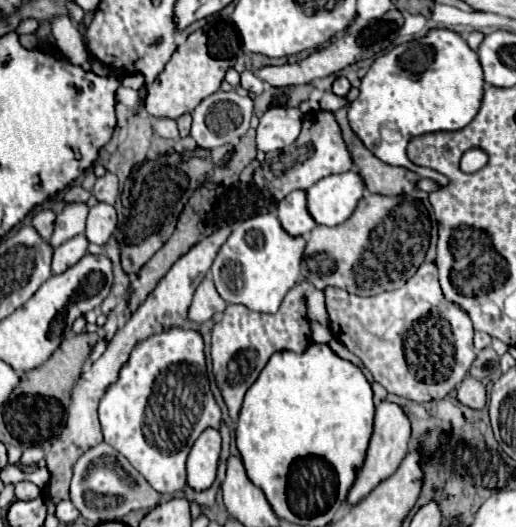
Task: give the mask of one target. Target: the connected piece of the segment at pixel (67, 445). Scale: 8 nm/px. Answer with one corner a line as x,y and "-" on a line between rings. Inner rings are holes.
223,226
219,230
215,230
211,236
203,238
201,242
197,242
187,254
183,254
173,266
171,270
161,278
161,282
157,284
157,288
147,296
147,300
133,312
133,316
127,320
127,324
123,328
119,328
115,332
115,336
111,338
107,350
103,352
103,356
99,360
95,360
91,364
91,368
87,372
81,374
79,382
73,388
71,394
71,406
66,410
64,424
62,425
58,439
51,441
51,448
48,451
45,460
47,460
47,470
51,472
51,480
45,488
45,496
47,500
51,500
53,504
67,500
69,498
69,482
71,482
71,468
77,462
77,458
97,446
103,440
101,434
101,426
99,426
99,418
97,418
97,406
101,396
105,394
105,390
117,382
119,378
119,370
127,364
129,354
133,352
133,348
143,342
145,338
149,338
151,334
159,334
163,330
169,328
181,328
185,326
187,320
187,310
193,298
195,288
199,286
199,282
205,278
205,274
209,272
219,248
223,246
223,242
229,238
231,234
231,226

